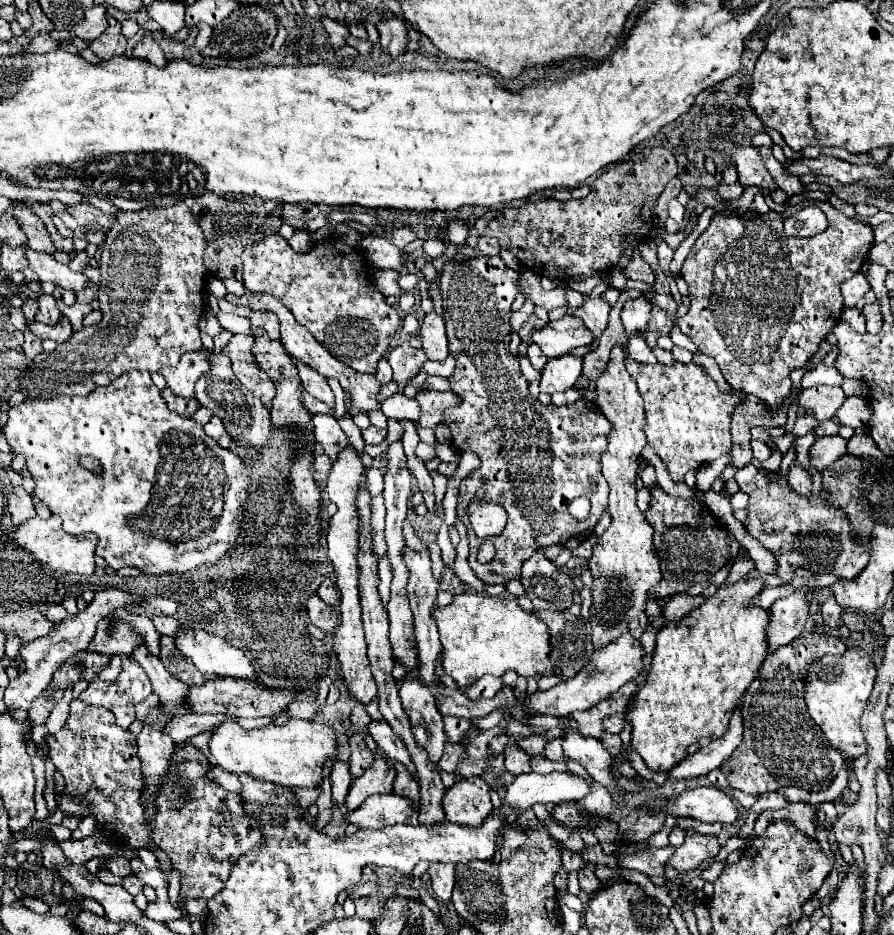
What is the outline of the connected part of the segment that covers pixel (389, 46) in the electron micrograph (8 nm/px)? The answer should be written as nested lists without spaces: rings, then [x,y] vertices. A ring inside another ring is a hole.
[[[384,16],[376,22],[376,28],[380,32],[380,44],[386,54],[400,56],[406,52],[408,36],[406,36],[406,26],[402,20],[398,20],[396,16],[390,16],[390,18]]]

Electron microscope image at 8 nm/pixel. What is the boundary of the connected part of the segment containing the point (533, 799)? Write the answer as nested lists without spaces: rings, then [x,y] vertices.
[[[528,772],[528,774],[520,774],[516,776],[516,780],[508,786],[506,798],[504,802],[508,806],[504,806],[502,810],[496,810],[500,814],[506,814],[508,820],[516,818],[516,810],[512,806],[522,806],[522,808],[532,808],[534,804],[544,804],[544,806],[554,806],[554,804],[564,804],[564,802],[580,802],[586,794],[590,792],[590,786],[584,778],[572,774],[572,772],[552,772],[552,774],[536,774],[536,772]]]

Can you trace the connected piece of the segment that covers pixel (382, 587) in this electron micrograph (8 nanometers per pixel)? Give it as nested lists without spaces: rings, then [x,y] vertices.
[[[383,556],[378,564],[378,575],[380,578],[378,590],[382,598],[382,605],[386,608],[386,604],[390,600],[390,585],[392,581],[391,566],[386,556]]]

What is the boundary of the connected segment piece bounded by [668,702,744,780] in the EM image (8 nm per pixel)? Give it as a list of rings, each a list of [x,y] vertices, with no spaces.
[[[738,702],[732,718],[730,718],[730,728],[728,732],[724,732],[718,740],[714,740],[712,744],[708,744],[706,748],[700,748],[696,754],[686,756],[678,766],[674,766],[668,776],[676,778],[676,780],[686,780],[686,778],[694,778],[694,776],[702,776],[708,774],[710,770],[718,768],[724,760],[728,760],[734,752],[734,748],[742,742],[742,714],[740,714],[740,706],[742,702]]]

